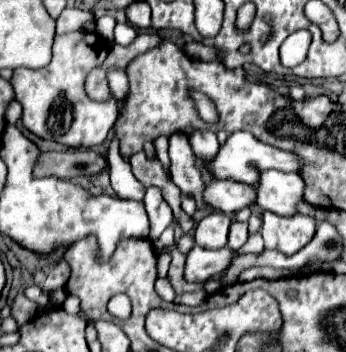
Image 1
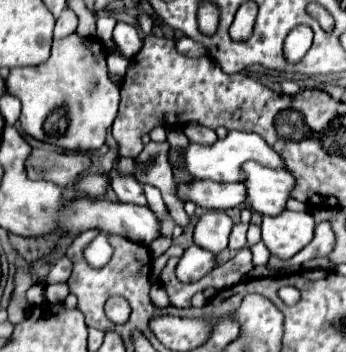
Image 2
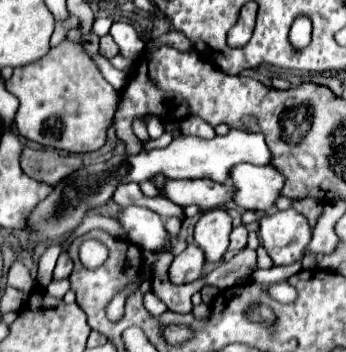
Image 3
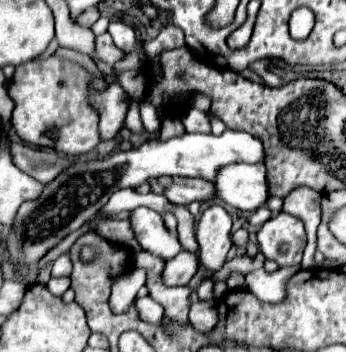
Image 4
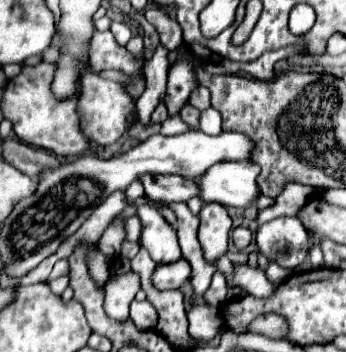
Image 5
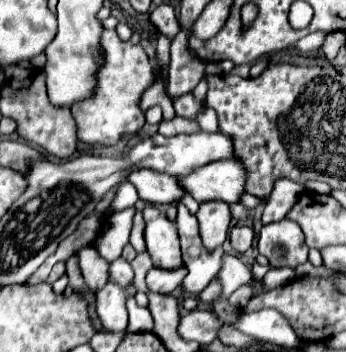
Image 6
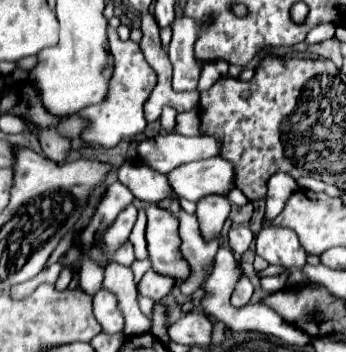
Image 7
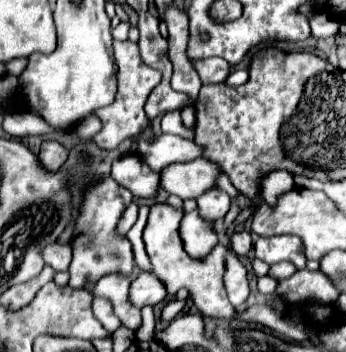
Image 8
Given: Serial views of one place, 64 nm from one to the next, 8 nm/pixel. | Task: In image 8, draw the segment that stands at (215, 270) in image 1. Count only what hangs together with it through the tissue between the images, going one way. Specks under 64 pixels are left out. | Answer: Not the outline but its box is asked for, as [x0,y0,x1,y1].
[130,272,168,308]

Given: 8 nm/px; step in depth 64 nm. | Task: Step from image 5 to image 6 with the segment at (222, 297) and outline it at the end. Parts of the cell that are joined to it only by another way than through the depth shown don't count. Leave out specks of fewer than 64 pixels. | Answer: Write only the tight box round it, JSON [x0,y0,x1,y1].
[199,277,222,304]

